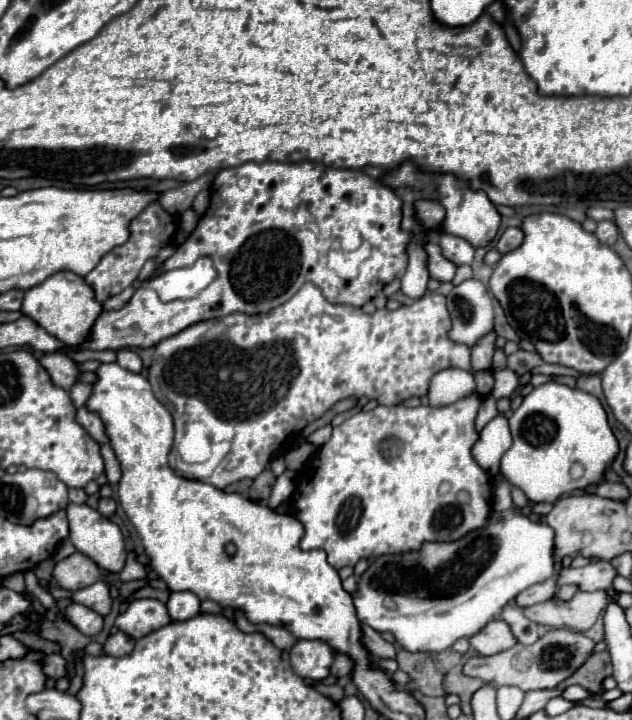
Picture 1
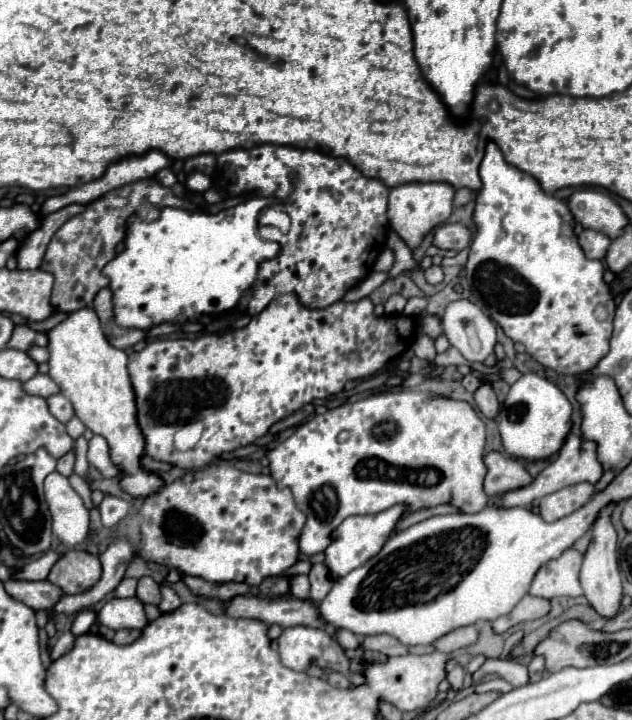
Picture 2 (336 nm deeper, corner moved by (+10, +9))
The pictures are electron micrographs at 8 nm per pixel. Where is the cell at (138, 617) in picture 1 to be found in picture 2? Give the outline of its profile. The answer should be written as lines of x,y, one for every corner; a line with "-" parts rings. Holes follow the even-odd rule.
112,598
108,600
96,616
98,624
120,630
120,628
138,628
142,630
148,624
144,604
134,598

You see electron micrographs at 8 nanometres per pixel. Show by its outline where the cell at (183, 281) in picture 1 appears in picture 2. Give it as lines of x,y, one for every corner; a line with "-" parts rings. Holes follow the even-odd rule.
250,198
218,214
164,208
160,218
154,222
142,222
132,216
128,222
124,252
120,252
102,270
110,278
116,324
124,328
150,328
160,322
184,322
196,320
202,314
220,314
232,310
240,294
256,280
258,264
266,258
274,258
280,250
276,242
262,240
258,234
260,210
268,204
274,202
268,198

